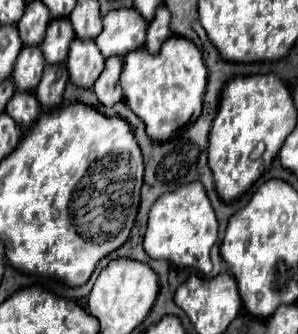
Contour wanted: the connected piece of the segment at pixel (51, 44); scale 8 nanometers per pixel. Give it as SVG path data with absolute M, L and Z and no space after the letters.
M51 20L45 40L41 42L41 52L47 60L47 64L65 62L71 40L73 40L73 28L71 28L69 20Z

